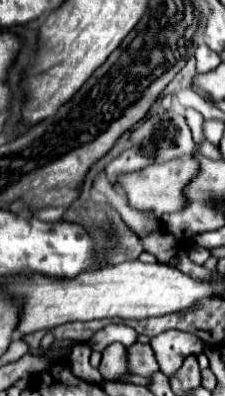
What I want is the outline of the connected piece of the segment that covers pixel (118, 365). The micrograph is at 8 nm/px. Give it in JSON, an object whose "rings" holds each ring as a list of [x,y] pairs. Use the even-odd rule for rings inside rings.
{"rings":[[[111,343],[107,349],[119,349],[119,355],[111,353],[111,351],[105,351],[103,353],[103,359],[101,359],[101,365],[99,365],[99,371],[101,375],[109,377],[113,375],[117,369],[119,369],[119,379],[129,375],[129,367],[127,367],[127,349],[121,345],[121,343]]]}

